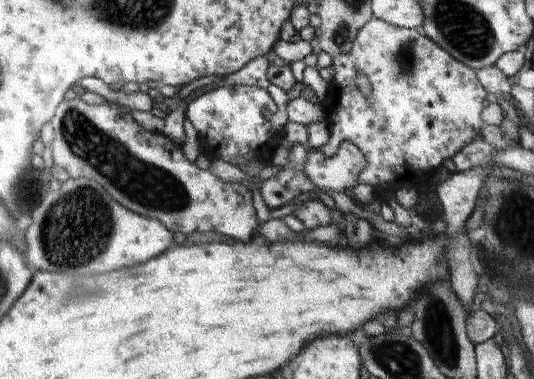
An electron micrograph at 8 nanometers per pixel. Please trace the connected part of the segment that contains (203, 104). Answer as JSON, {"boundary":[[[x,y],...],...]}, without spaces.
{"boundary":[[[224,82],[193,100],[186,108],[185,118],[191,122],[198,140],[203,145],[207,144],[207,148],[210,146],[209,150],[213,150],[213,154],[241,169],[241,164],[249,160],[239,158],[249,158],[247,154],[255,152],[271,138],[273,126],[267,115],[275,112],[277,104],[267,89]]]}

